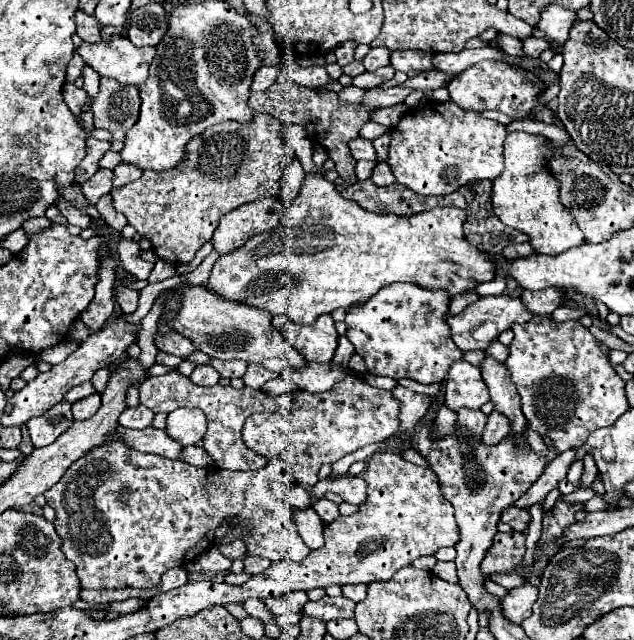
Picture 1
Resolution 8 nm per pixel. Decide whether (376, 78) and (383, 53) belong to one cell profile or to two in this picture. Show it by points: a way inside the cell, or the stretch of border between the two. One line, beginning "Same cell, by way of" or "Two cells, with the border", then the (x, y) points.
Two cells, with the border (366, 71), (373, 72), (373, 70), (376, 70), (377, 68), (382, 68), (383, 66), (390, 65)

